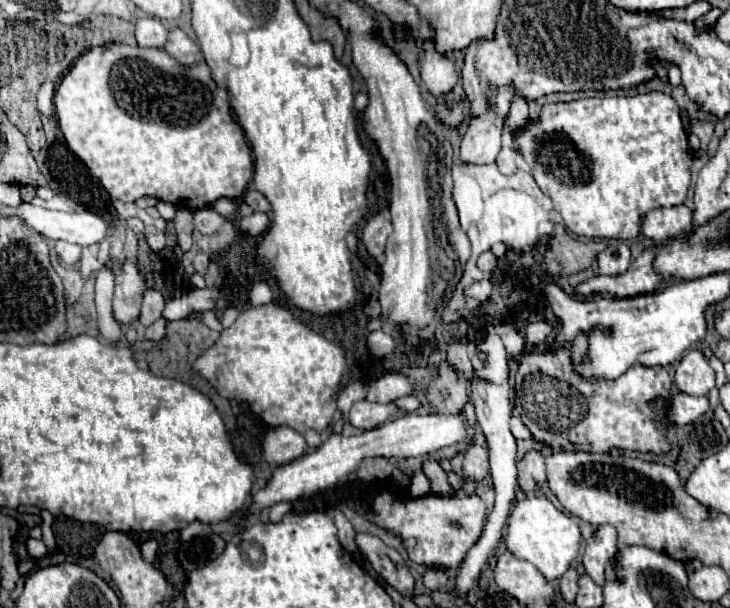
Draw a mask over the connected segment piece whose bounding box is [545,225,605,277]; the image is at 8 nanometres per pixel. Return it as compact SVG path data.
M555 225L549 249L545 253L545 271L553 277L573 275L591 267L597 251L603 251L605 243L575 241L567 235L563 225Z

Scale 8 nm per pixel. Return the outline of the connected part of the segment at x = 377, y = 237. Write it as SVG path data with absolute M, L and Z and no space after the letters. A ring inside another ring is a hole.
M375 215L365 223L365 227L361 231L361 241L367 247L369 255L373 255L373 257L383 255L389 233L391 233L391 223L385 221L381 215Z

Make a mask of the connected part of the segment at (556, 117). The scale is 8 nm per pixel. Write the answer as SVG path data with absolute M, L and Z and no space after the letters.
M647 93L647 95L635 95L635 97L607 97L607 99L585 97L585 99L569 101L569 103L547 103L547 105L543 105L539 123L529 123L527 129L523 129L523 131L519 131L519 133L513 135L513 147L523 155L525 163L529 165L529 169L531 169L537 185L541 187L541 191L553 199L553 203L559 209L565 225L575 235L589 237L589 239L593 239L593 237L623 239L623 241L637 239L641 235L641 217L647 215L653 209L659 209L659 207L681 205L685 201L685 197L687 197L689 183L691 183L693 151L689 147L687 133L685 133L683 123L681 123L679 107L677 107L677 103L667 93Z

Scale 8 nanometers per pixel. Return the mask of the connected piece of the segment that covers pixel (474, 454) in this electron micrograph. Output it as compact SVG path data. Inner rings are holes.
M471 445L463 459L463 479L465 481L481 481L489 473L487 447Z

